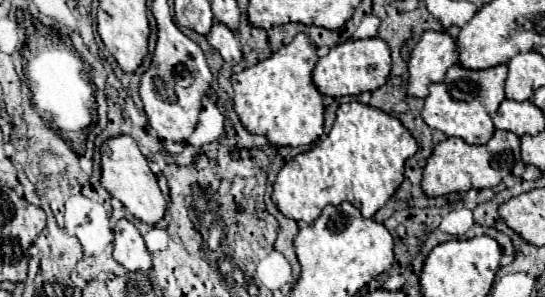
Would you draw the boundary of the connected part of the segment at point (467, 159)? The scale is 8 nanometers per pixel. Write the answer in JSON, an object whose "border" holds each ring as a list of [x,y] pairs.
{"border":[[[496,131],[492,141],[488,141],[486,145],[468,145],[460,137],[448,137],[434,147],[424,169],[422,189],[426,195],[436,197],[454,191],[496,187],[506,175],[512,173],[516,159],[520,161],[520,137],[510,131]]]}

